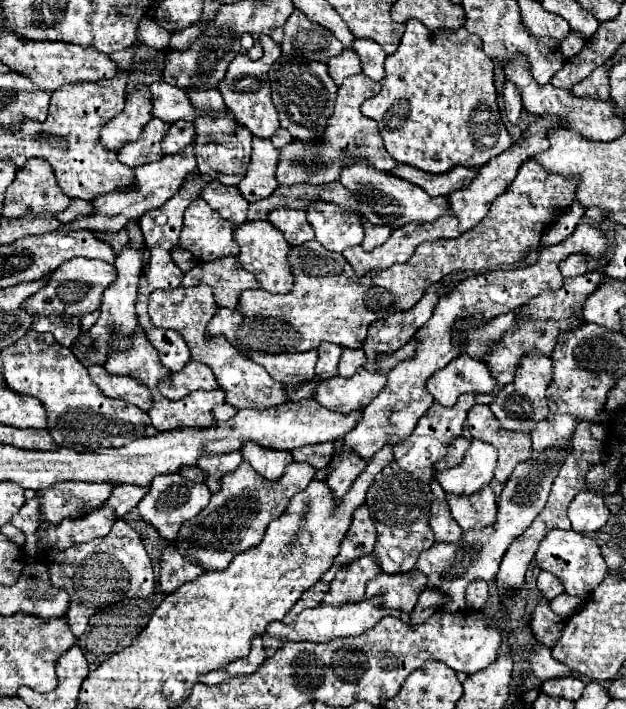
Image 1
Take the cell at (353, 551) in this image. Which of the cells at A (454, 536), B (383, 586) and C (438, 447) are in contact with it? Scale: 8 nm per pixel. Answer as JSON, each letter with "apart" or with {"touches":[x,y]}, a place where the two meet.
{"A":"apart","B":"apart","C":{"touches":[373,524]}}

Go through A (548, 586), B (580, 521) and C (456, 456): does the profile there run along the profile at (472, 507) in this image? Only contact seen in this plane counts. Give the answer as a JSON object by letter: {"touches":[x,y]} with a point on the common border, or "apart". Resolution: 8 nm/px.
{"A":"apart","B":"apart","C":"apart"}

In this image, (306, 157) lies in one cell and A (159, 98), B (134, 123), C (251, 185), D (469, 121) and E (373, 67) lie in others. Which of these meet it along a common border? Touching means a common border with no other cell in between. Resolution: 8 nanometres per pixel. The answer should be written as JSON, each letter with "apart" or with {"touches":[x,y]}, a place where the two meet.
{"A":"apart","B":"apart","C":{"touches":[277,167]},"D":{"touches":[377,125]},"E":{"touches":[370,78]}}

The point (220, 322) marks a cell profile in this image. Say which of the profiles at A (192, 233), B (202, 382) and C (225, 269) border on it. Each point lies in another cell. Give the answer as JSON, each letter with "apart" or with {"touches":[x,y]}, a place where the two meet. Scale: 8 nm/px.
{"A":"apart","B":"apart","C":{"touches":[227,307]}}

